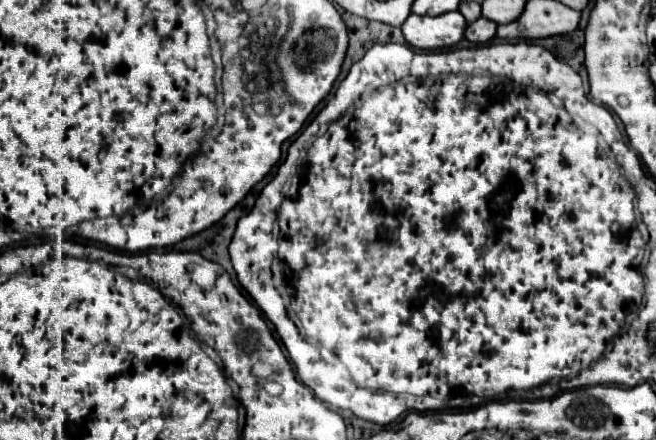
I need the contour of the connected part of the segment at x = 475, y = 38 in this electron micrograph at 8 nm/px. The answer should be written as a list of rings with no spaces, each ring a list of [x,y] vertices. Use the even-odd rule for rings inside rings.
[[[481,17],[473,23],[467,25],[467,31],[465,31],[465,37],[471,41],[471,43],[477,43],[477,45],[483,45],[483,43],[489,43],[493,37],[495,37],[495,31],[497,31],[497,23]]]

